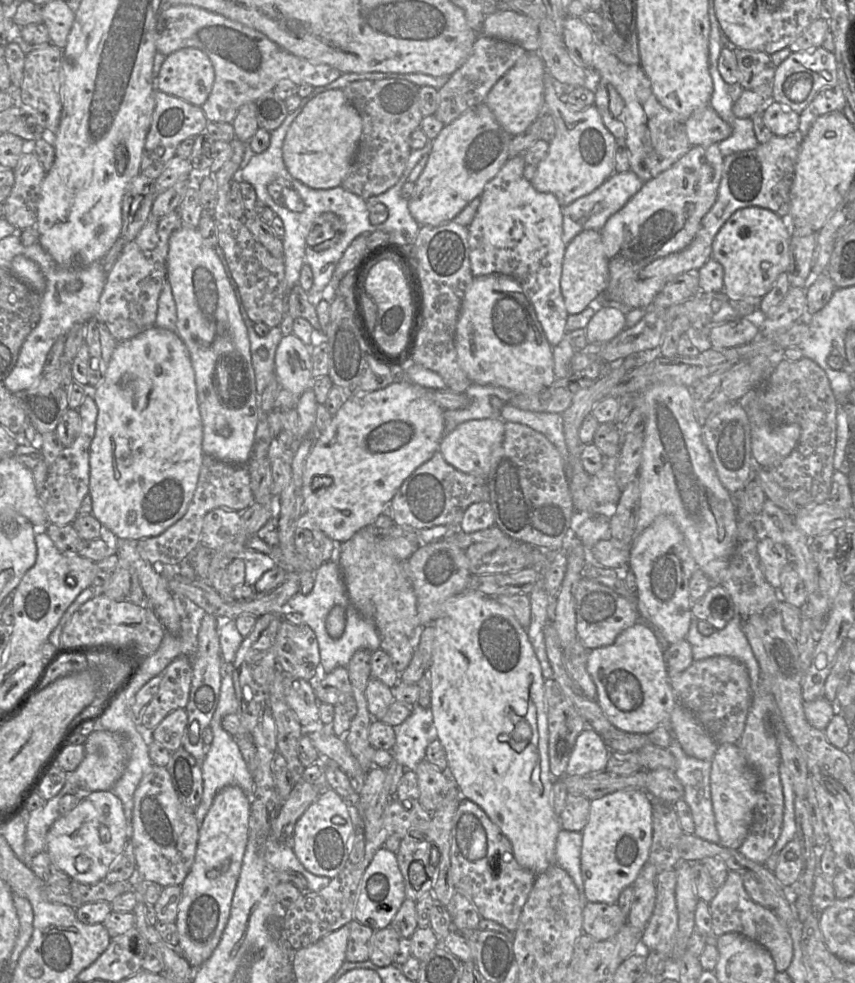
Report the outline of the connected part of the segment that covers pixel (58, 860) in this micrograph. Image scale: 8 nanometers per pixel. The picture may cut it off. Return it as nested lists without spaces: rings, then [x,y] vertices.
[[[112,791],[82,793],[83,799],[67,815],[60,816],[46,836],[46,852],[53,864],[83,884],[103,881],[111,863],[127,841],[127,821],[121,800]]]

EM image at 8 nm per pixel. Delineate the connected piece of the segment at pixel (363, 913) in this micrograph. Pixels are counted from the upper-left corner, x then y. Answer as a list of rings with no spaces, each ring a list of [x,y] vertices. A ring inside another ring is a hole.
[[[381,847],[361,878],[353,913],[354,919],[374,931],[386,928],[390,926],[405,899],[404,880],[398,867],[396,853]]]

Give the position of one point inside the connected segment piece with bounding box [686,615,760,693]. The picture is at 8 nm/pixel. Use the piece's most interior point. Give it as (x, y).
(731, 641)

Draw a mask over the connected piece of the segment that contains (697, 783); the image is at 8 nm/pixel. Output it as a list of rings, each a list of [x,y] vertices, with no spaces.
[[[672,731],[668,750],[676,760],[674,773],[683,785],[683,800],[691,809],[694,835],[711,843],[720,843],[711,798],[712,760],[688,756]]]

